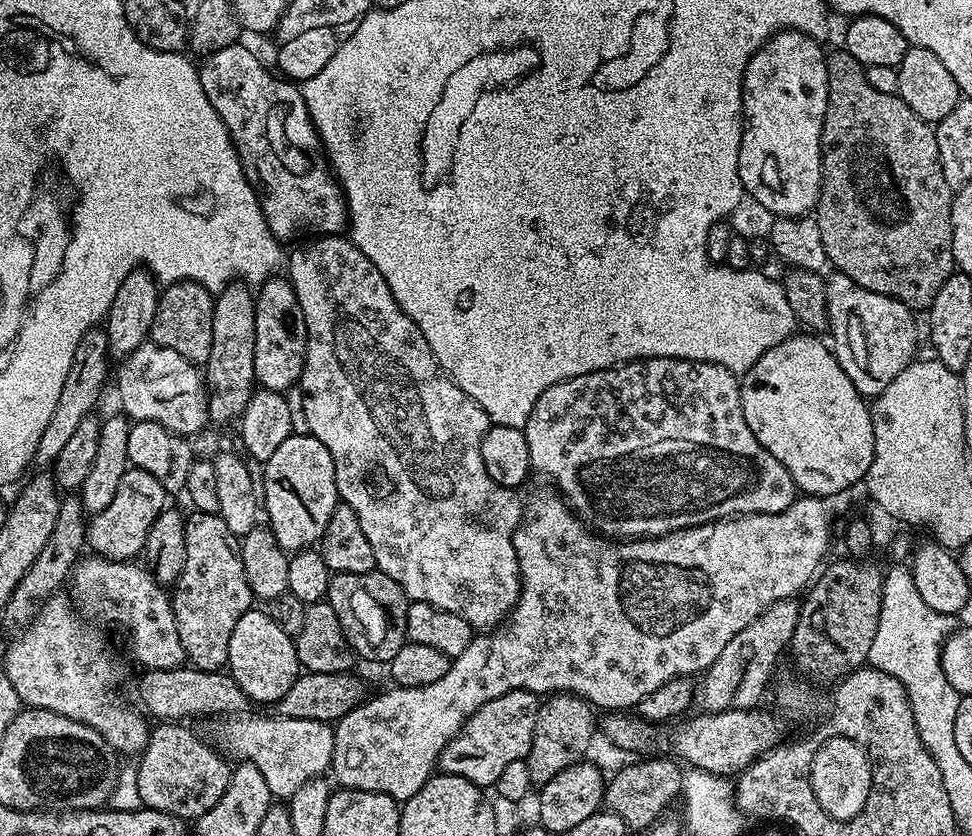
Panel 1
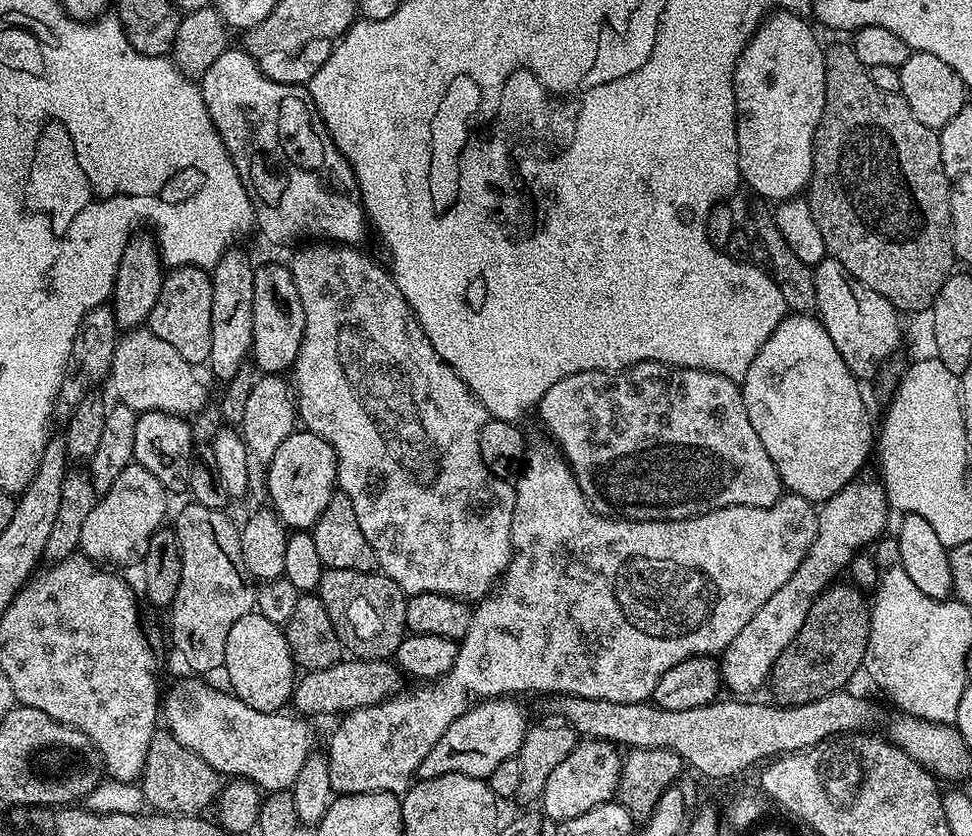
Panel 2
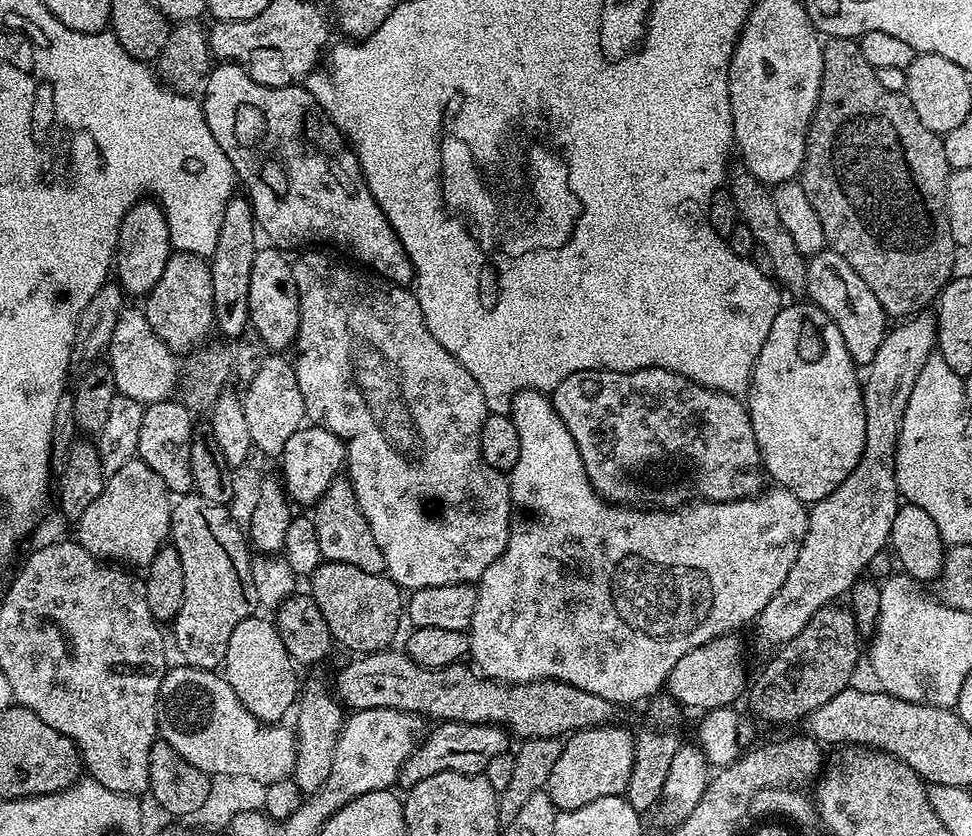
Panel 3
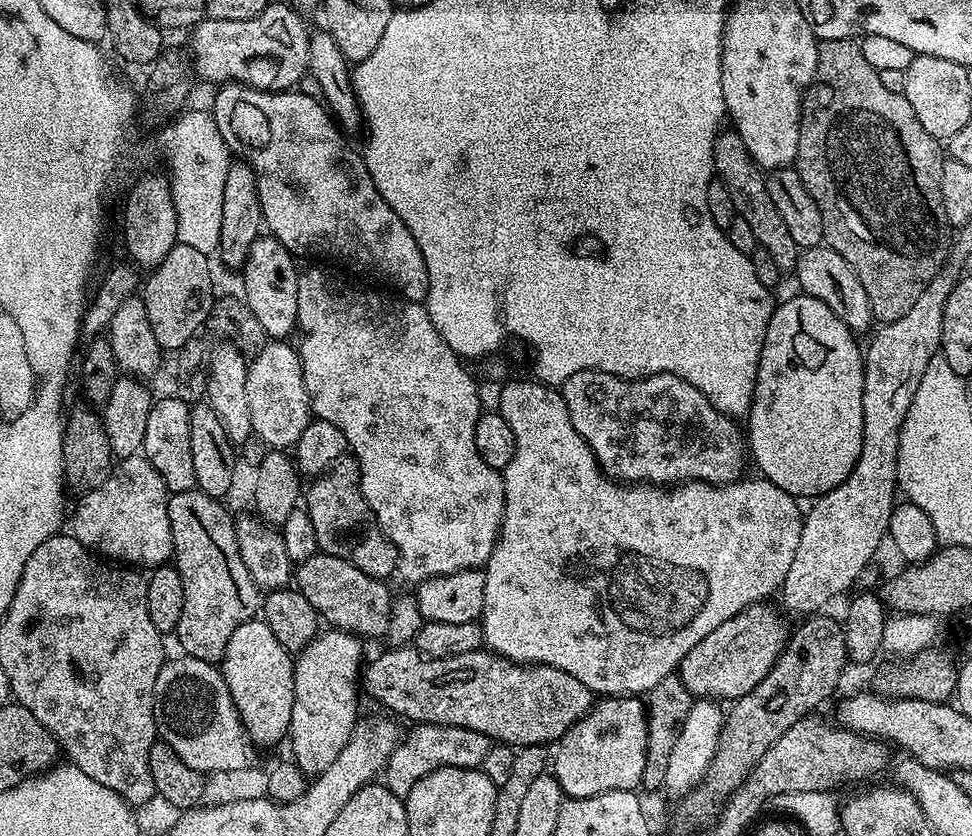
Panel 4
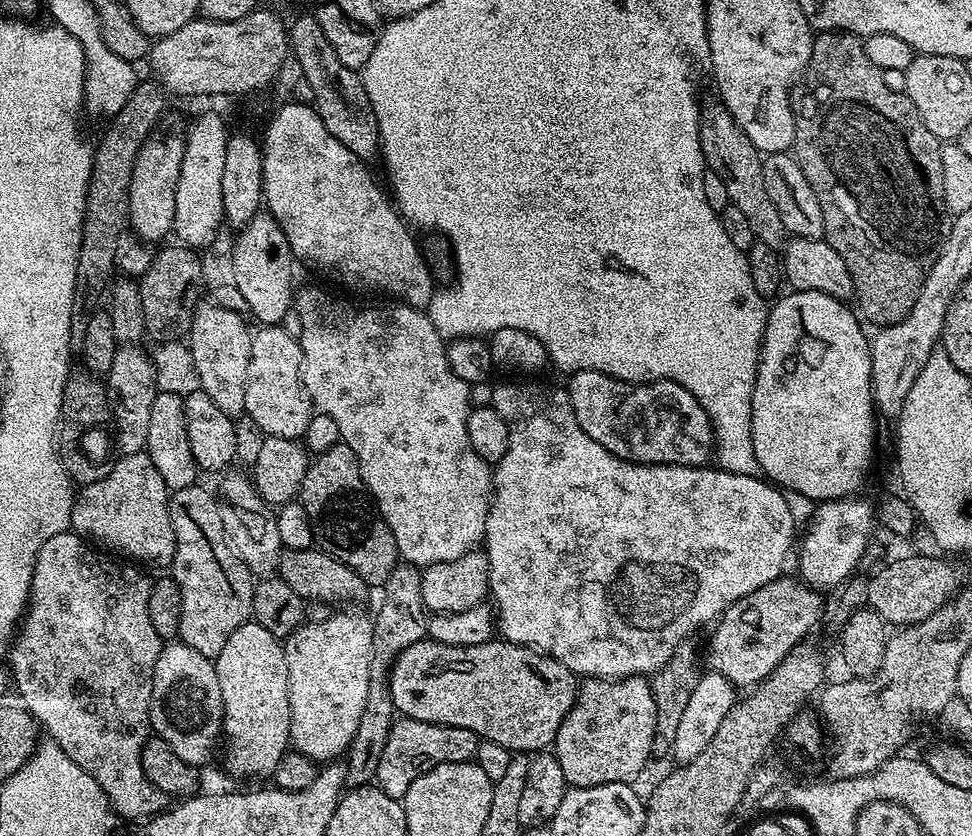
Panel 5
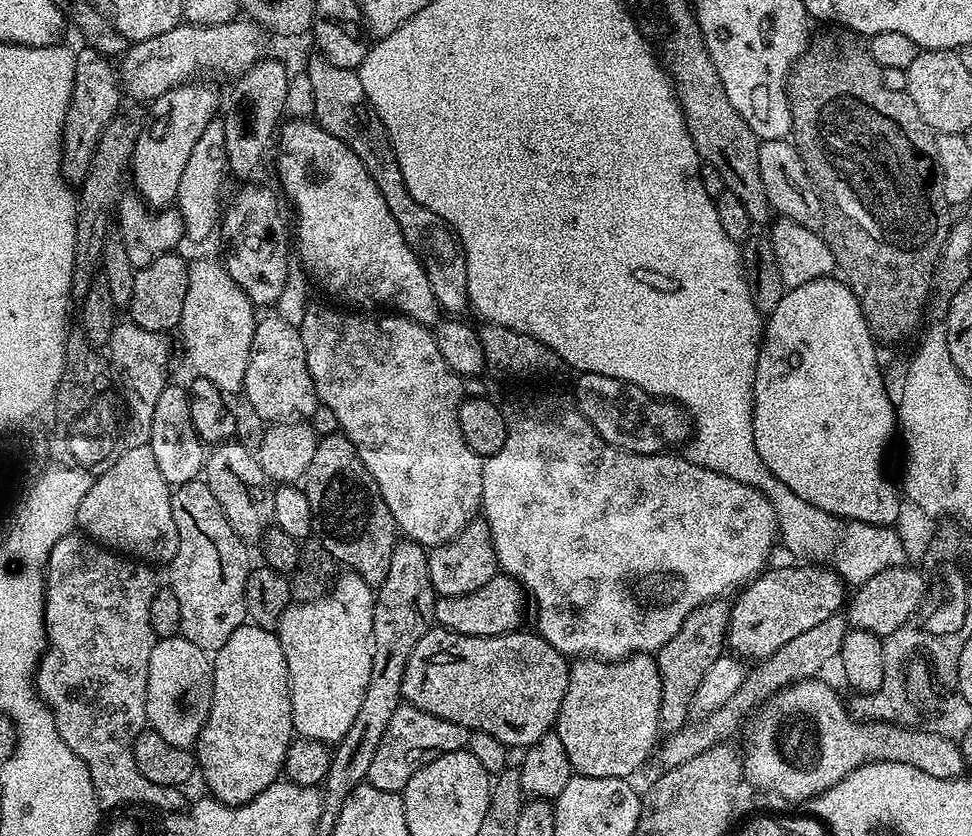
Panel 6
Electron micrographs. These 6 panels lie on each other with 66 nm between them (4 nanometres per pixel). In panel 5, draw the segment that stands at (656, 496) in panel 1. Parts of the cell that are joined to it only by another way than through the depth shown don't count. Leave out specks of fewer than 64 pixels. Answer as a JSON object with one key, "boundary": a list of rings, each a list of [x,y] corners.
{"boundary":[[[598,370],[573,372],[567,380],[570,406],[574,406],[574,418],[578,418],[578,426],[582,426],[582,430],[586,430],[594,442],[606,446],[610,454],[635,464],[677,464],[699,468],[709,463],[714,448],[712,425],[706,422],[700,404],[692,398],[690,390],[670,380],[634,384],[631,380],[619,380]]]}

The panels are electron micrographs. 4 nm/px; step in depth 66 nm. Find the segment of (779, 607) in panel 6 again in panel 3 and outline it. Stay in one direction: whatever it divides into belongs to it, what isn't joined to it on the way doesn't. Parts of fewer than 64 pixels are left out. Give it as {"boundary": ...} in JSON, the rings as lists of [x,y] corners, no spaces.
{"boundary":[[[736,634],[719,636],[674,662],[674,670],[670,670],[666,681],[666,692],[678,701],[681,709],[727,708],[735,705],[740,695],[740,699],[745,695],[750,675],[744,669],[744,644],[738,637]]]}

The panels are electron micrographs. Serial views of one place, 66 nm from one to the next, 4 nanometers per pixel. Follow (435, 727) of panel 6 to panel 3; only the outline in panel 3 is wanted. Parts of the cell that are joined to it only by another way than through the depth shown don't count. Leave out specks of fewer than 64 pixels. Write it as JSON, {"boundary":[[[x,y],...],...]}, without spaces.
{"boundary":[[[444,722],[436,729],[429,731],[417,743],[416,749],[406,758],[406,762],[400,771],[398,781],[401,789],[407,790],[414,787],[422,778],[430,778],[430,774],[442,774],[443,772],[457,772],[467,776],[478,776],[484,773],[486,766],[498,754],[509,751],[510,736],[499,724],[457,724]]]}

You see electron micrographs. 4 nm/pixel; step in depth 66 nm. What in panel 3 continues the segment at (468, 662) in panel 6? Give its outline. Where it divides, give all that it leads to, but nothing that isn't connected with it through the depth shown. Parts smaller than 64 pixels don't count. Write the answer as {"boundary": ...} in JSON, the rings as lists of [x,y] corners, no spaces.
{"boundary":[[[392,651],[366,652],[357,655],[337,674],[334,695],[345,709],[389,708],[411,712],[425,718],[433,716],[436,722],[499,724],[513,737],[520,736],[519,738],[524,740],[551,736],[564,738],[571,733],[581,732],[583,728],[602,726],[613,719],[614,705],[609,700],[598,698],[598,694],[586,694],[586,690],[578,690],[578,686],[570,686],[566,682],[535,680],[529,684],[504,684],[501,680],[489,680],[475,667],[464,662],[451,664],[445,668],[423,668],[414,663],[407,652]]]}

